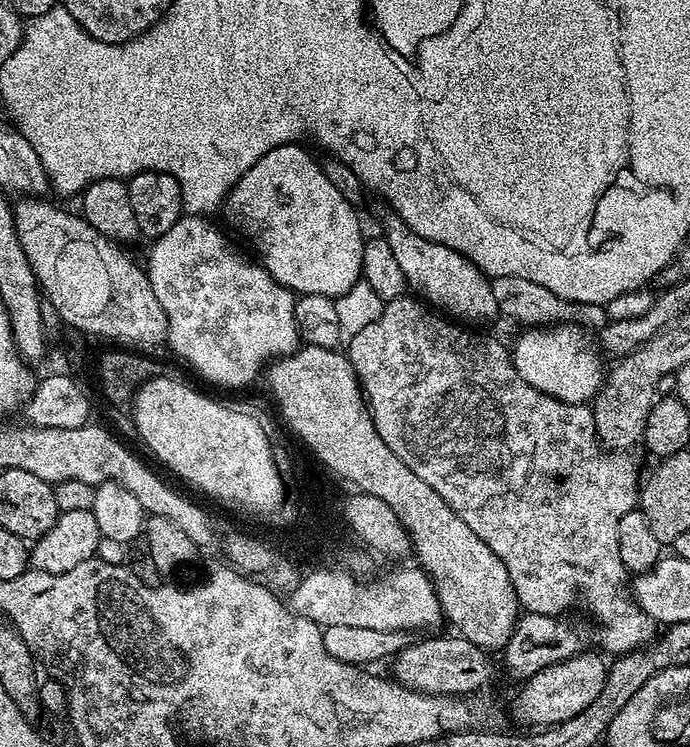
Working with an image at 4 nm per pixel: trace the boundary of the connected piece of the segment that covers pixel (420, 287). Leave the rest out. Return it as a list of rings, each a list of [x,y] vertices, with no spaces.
[[[385,211],[382,220],[382,235],[389,243],[398,266],[408,282],[408,288],[433,309],[447,317],[462,322],[486,322],[499,315],[491,279],[484,275],[476,264],[470,263],[460,252],[442,243],[430,242],[414,234],[400,215]]]

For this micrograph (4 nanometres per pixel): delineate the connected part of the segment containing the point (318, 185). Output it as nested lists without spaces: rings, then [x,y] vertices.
[[[296,142],[283,144],[266,154],[262,154],[262,158],[258,158],[258,162],[254,162],[254,166],[250,166],[250,170],[246,170],[246,174],[242,174],[242,178],[238,178],[238,182],[228,193],[226,209],[228,208],[229,218],[248,235],[249,242],[256,247],[257,254],[255,253],[255,255],[258,257],[259,263],[263,264],[264,268],[278,283],[289,288],[293,294],[300,296],[322,294],[335,298],[346,294],[346,290],[350,290],[350,286],[354,286],[362,279],[362,250],[366,236],[365,233],[360,233],[360,220],[356,217],[357,209],[350,202],[346,202],[346,198],[342,198],[342,194],[338,194],[338,190],[334,190],[333,184],[326,179],[321,161],[319,159],[316,161],[306,149],[299,148],[300,146]]]

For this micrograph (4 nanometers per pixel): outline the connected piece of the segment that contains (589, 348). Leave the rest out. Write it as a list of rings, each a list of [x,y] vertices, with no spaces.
[[[579,324],[529,327],[517,338],[516,345],[511,345],[512,364],[542,394],[550,394],[567,404],[588,404],[604,385],[606,364],[600,361],[601,353],[593,337],[591,340],[587,334]]]

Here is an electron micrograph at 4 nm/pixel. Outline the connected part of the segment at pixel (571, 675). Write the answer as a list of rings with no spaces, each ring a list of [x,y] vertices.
[[[585,650],[574,658],[566,658],[566,662],[558,662],[554,666],[546,666],[546,670],[538,670],[530,679],[523,681],[520,693],[512,704],[512,712],[520,720],[532,726],[551,726],[561,724],[574,714],[582,714],[594,698],[602,691],[606,683],[608,664],[603,655],[595,656],[591,650]]]

